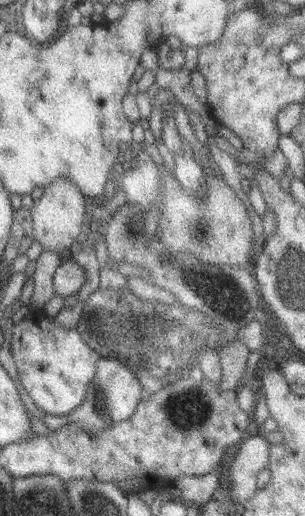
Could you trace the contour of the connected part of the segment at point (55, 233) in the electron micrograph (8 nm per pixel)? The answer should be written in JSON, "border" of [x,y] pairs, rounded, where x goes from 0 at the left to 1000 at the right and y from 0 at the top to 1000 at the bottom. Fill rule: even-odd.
{"border":[[[193,345],[151,357],[134,380],[108,388],[108,401],[92,407],[105,426],[108,461],[141,486],[193,492],[213,483],[233,483],[252,453],[266,450],[266,432],[275,430],[275,384],[226,347]]]}

